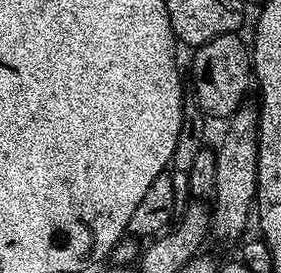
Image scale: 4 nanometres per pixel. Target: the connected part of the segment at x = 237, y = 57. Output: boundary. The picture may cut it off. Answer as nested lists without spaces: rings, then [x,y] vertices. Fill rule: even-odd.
[[[228,33],[196,46],[193,57],[193,93],[195,102],[210,118],[232,117],[246,100],[245,92],[251,89],[251,49],[240,41],[240,36]]]

